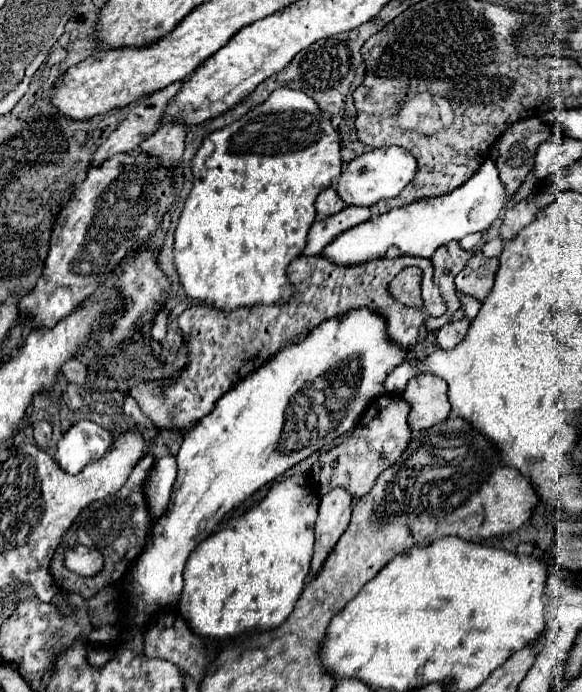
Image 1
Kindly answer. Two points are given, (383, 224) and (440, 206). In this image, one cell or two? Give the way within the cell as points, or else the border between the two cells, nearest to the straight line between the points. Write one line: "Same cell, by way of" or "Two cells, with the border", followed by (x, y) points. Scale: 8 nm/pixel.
Same cell, by way of (440, 209)

